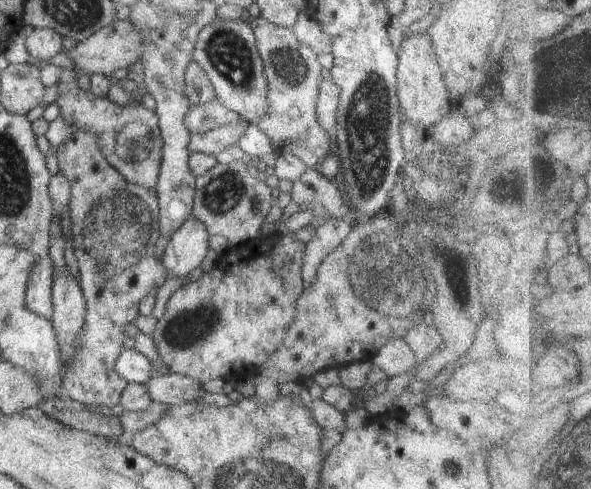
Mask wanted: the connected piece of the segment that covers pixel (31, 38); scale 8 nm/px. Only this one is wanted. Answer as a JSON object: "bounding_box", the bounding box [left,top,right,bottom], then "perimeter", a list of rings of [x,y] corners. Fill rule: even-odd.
{"bounding_box":[26,29,65,63],"perimeter":[[[31,29],[26,37],[26,48],[32,58],[42,63],[60,61],[65,50],[64,38],[50,29]]]}

